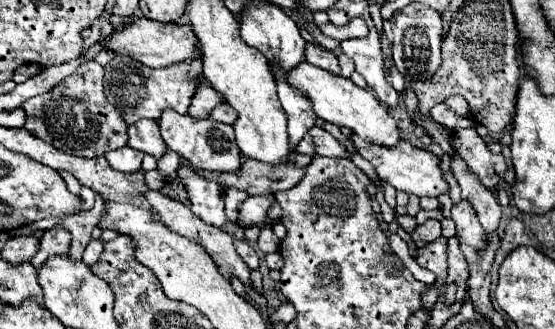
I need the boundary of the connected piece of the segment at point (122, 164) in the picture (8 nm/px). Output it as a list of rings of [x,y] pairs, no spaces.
[[[123,146],[121,150],[113,150],[105,156],[109,160],[109,164],[113,168],[117,168],[119,172],[135,172],[141,168],[141,160],[143,160],[143,154],[129,148],[129,146]]]

